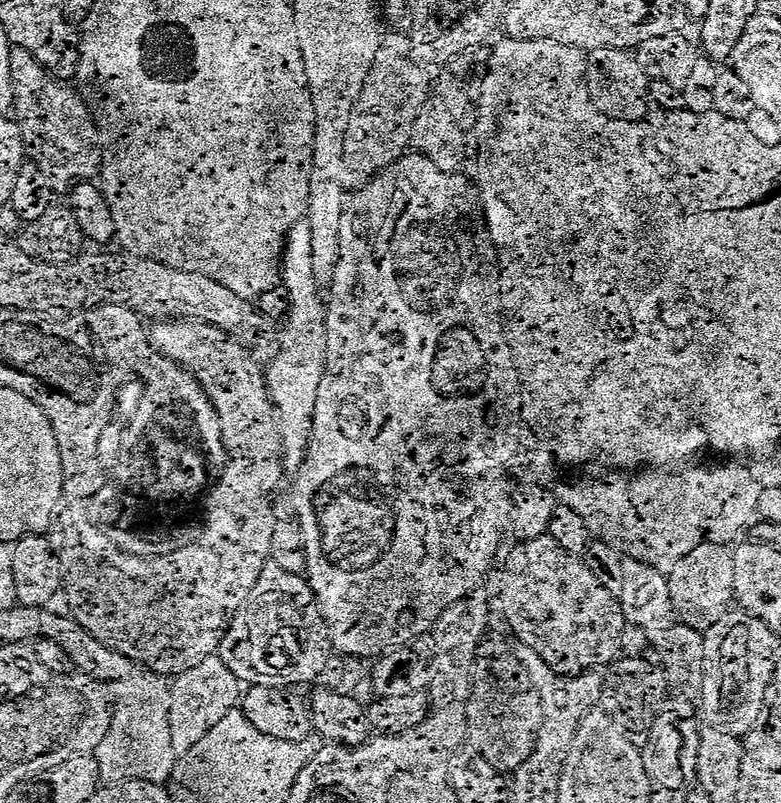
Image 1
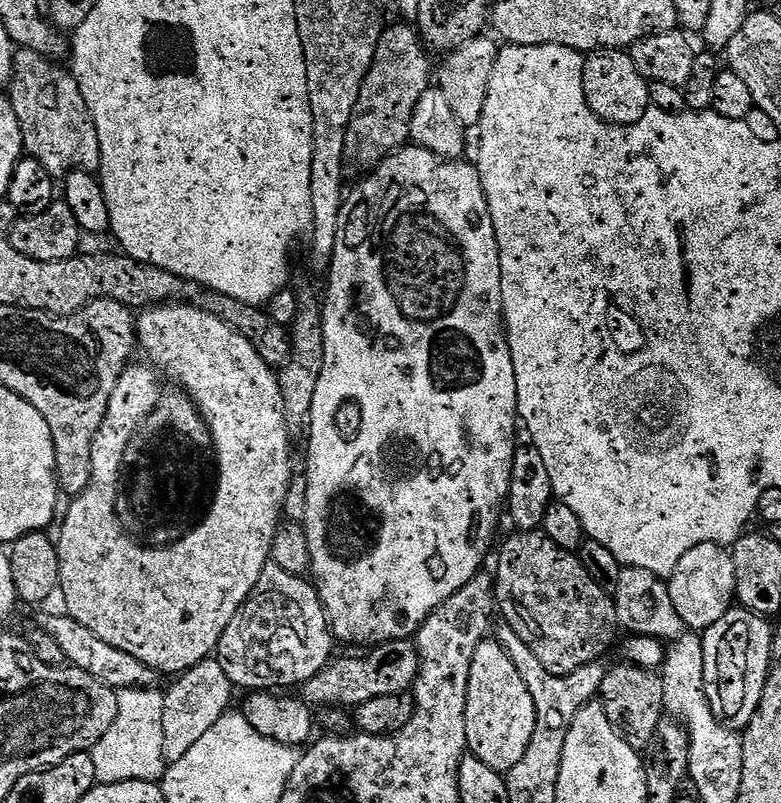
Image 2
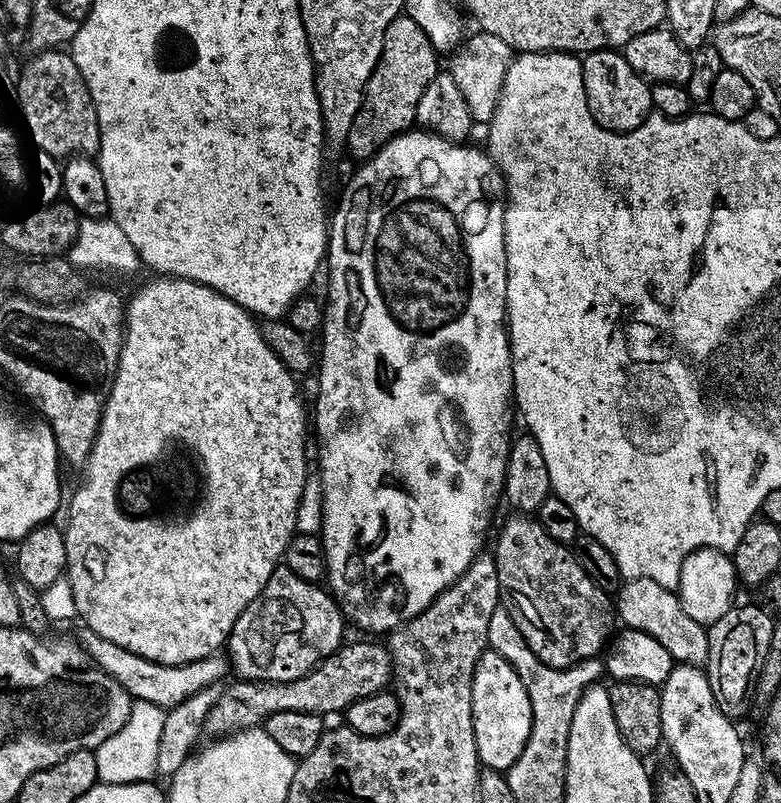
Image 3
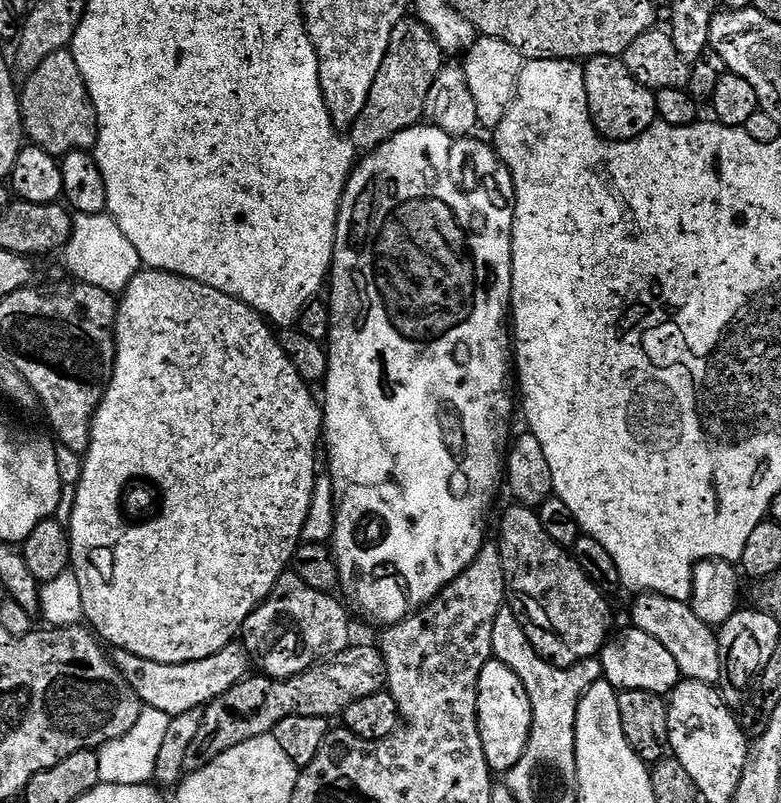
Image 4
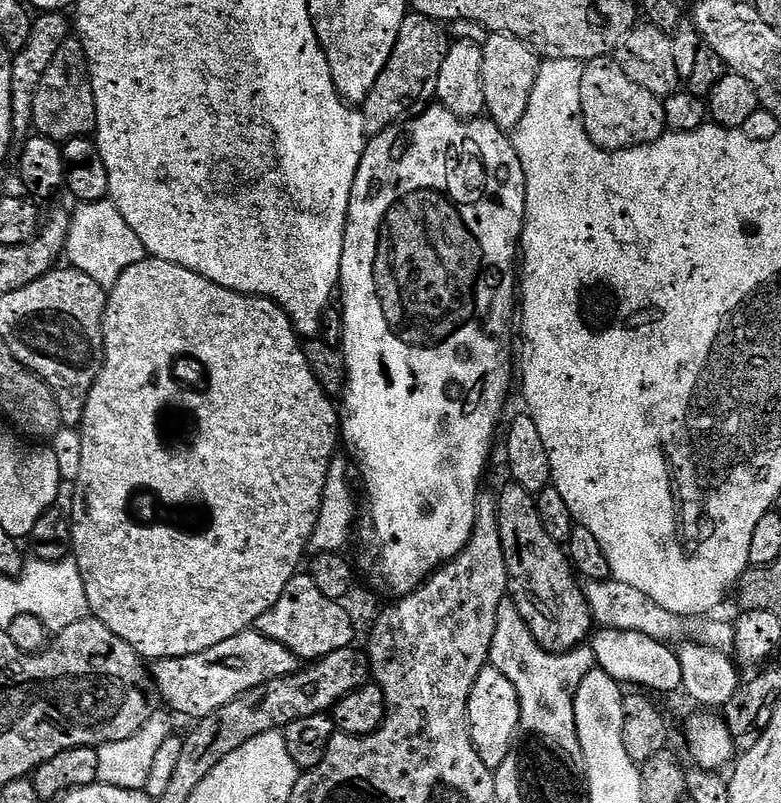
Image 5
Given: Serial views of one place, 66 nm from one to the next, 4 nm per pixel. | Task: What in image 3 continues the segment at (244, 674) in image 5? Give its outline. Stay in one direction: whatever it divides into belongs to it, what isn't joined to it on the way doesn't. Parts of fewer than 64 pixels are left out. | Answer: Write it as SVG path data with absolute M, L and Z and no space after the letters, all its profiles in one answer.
M88 630L85 633L85 636L82 636L82 643L87 648L88 655L95 660L101 670L114 677L123 688L128 689L133 701L150 702L159 708L171 710L194 698L199 692L216 688L219 680L227 678L228 672L230 676L229 661L220 654L211 656L209 660L186 666L166 666L158 662L150 662L138 654L130 654L130 650L102 638L97 632Z

